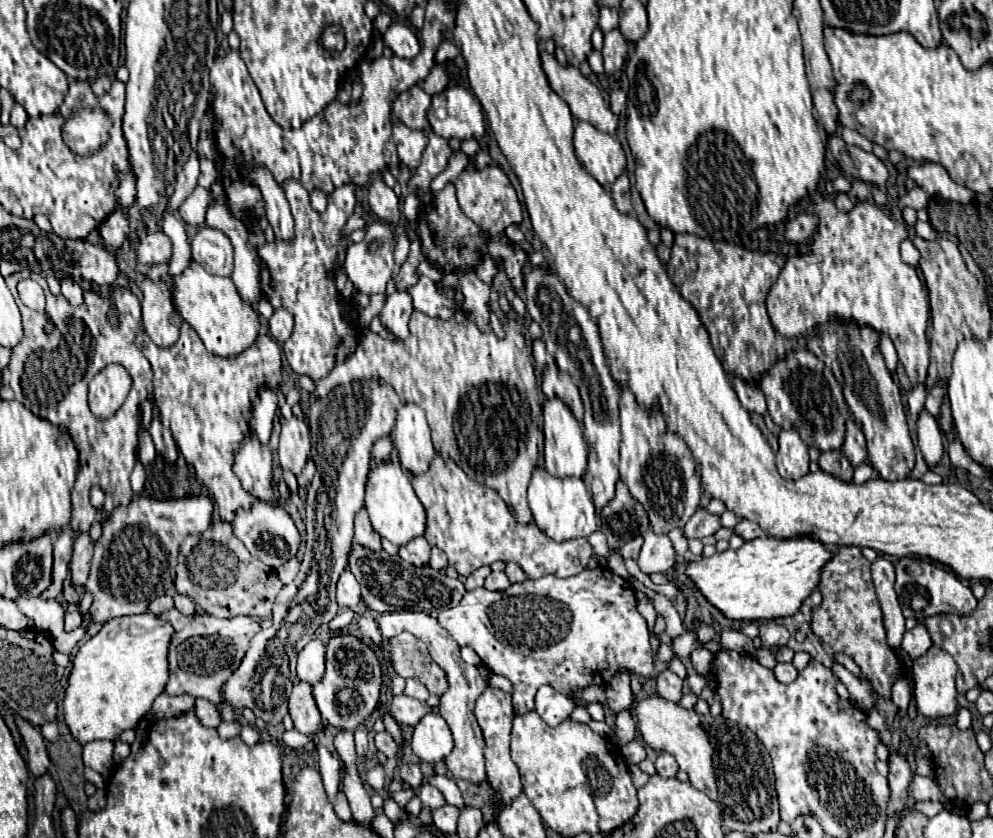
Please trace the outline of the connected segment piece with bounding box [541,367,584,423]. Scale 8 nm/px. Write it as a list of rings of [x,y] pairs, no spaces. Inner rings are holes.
[[[545,369],[543,371],[543,393],[561,397],[561,401],[571,409],[571,413],[577,417],[577,421],[581,423],[584,416],[584,405],[579,395],[577,385],[571,381],[571,377],[567,377],[567,373],[561,373],[559,369]]]

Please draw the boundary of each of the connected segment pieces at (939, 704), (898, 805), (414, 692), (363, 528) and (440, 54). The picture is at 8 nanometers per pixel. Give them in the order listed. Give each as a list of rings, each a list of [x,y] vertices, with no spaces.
[[[931,647],[925,655],[917,657],[913,661],[913,695],[917,701],[917,709],[921,715],[925,715],[927,719],[945,719],[957,713],[959,703],[957,703],[957,689],[955,689],[955,677],[957,677],[957,663],[955,659],[939,649],[939,647]]]
[[[889,755],[889,787],[891,787],[891,801],[887,807],[887,815],[891,815],[893,811],[899,811],[905,807],[907,801],[907,793],[909,793],[909,783],[911,783],[911,769],[909,763],[903,755]]]
[[[407,679],[405,695],[407,695],[407,697],[415,697],[415,699],[419,699],[419,701],[425,701],[425,699],[429,697],[427,687],[425,687],[421,681],[415,681],[415,679]]]
[[[361,509],[361,511],[357,513],[357,517],[355,517],[355,541],[361,543],[361,545],[367,545],[367,547],[373,549],[373,551],[379,551],[379,549],[381,549],[381,537],[379,537],[379,533],[371,527],[365,509]]]
[[[443,41],[443,43],[439,45],[437,53],[435,53],[435,63],[443,63],[443,61],[447,61],[447,57],[455,57],[457,53],[459,53],[459,51],[457,51],[457,47],[455,47],[453,43]]]

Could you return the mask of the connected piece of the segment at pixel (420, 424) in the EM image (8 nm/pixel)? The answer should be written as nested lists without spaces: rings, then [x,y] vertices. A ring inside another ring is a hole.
[[[415,403],[401,405],[393,437],[401,457],[401,465],[413,475],[425,473],[435,455],[435,449],[431,443],[427,417],[419,405]]]

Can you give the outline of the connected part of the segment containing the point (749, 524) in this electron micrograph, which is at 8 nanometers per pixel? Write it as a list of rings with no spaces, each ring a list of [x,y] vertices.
[[[743,519],[743,521],[739,521],[735,525],[735,533],[741,535],[745,541],[757,539],[757,537],[763,537],[765,535],[763,529],[759,529],[759,525],[755,525],[755,521],[747,521],[747,519]]]

